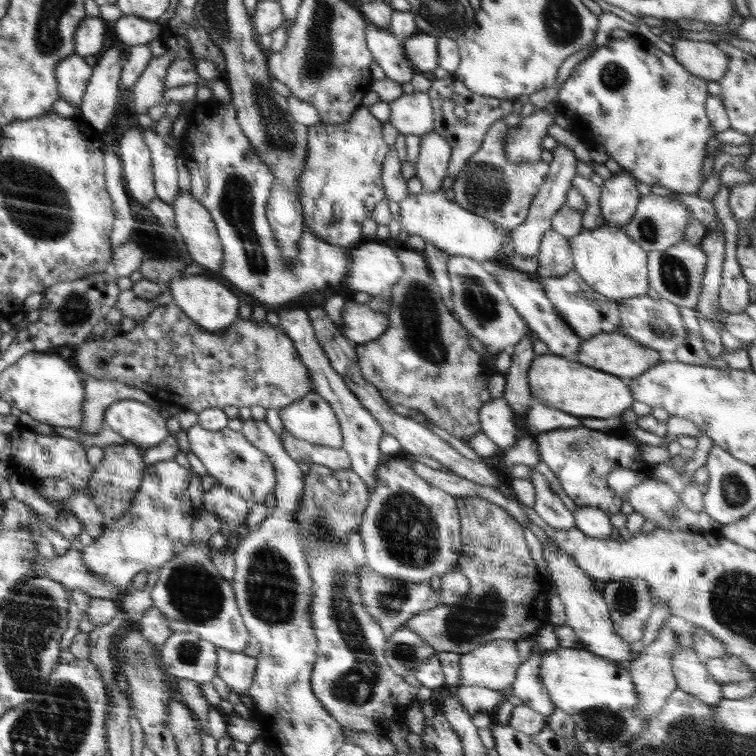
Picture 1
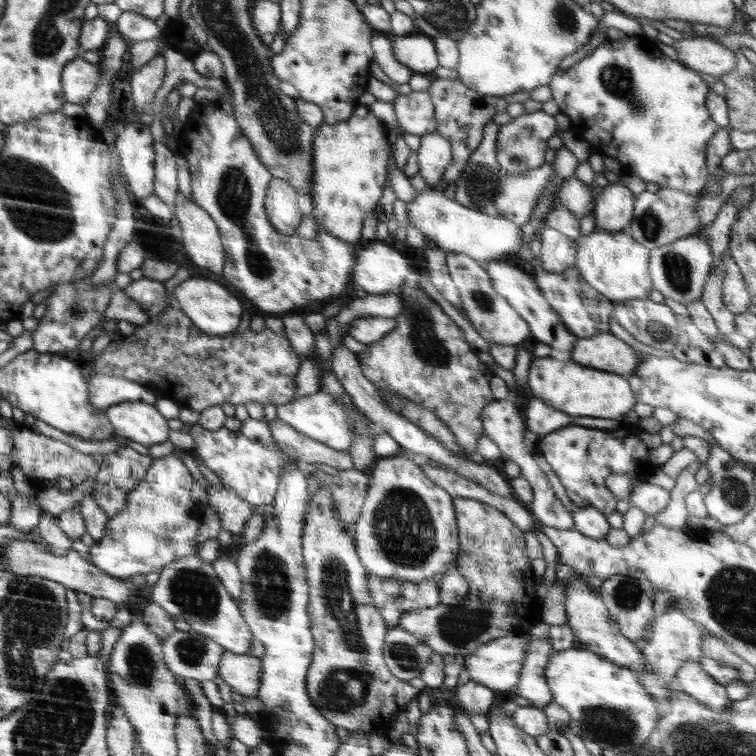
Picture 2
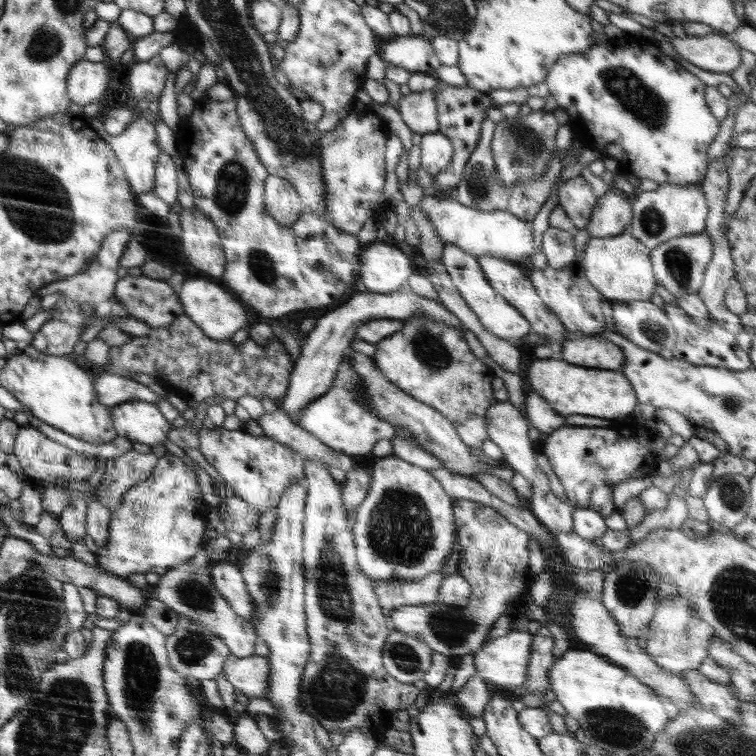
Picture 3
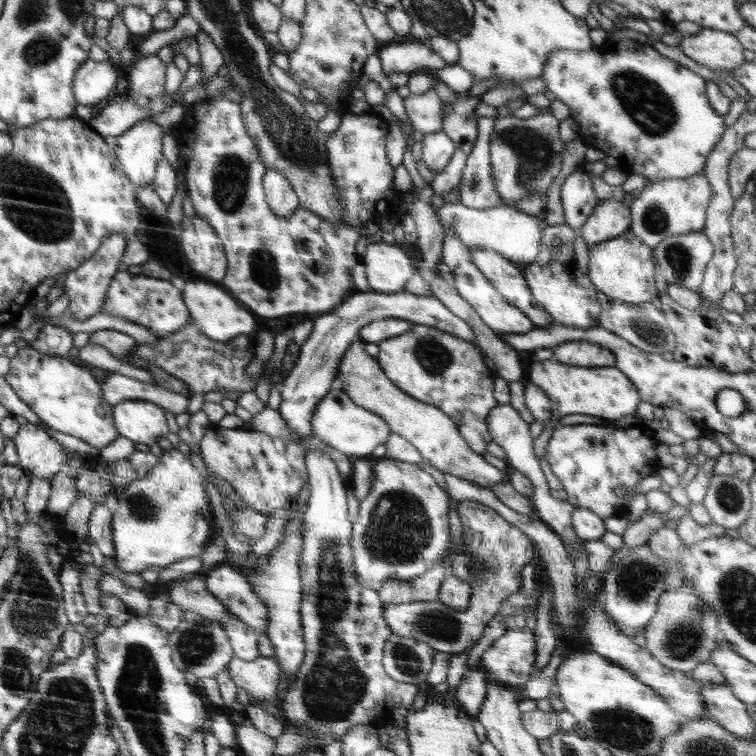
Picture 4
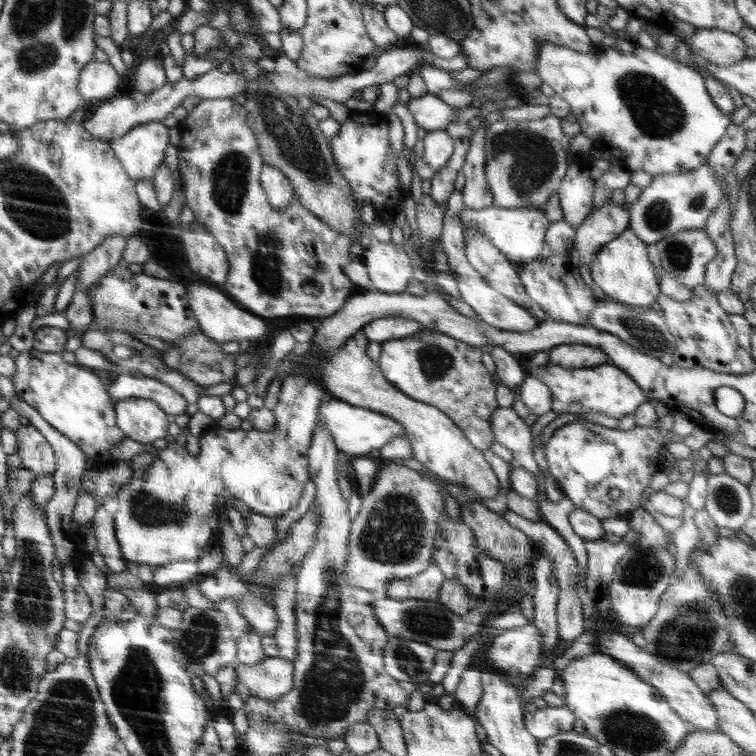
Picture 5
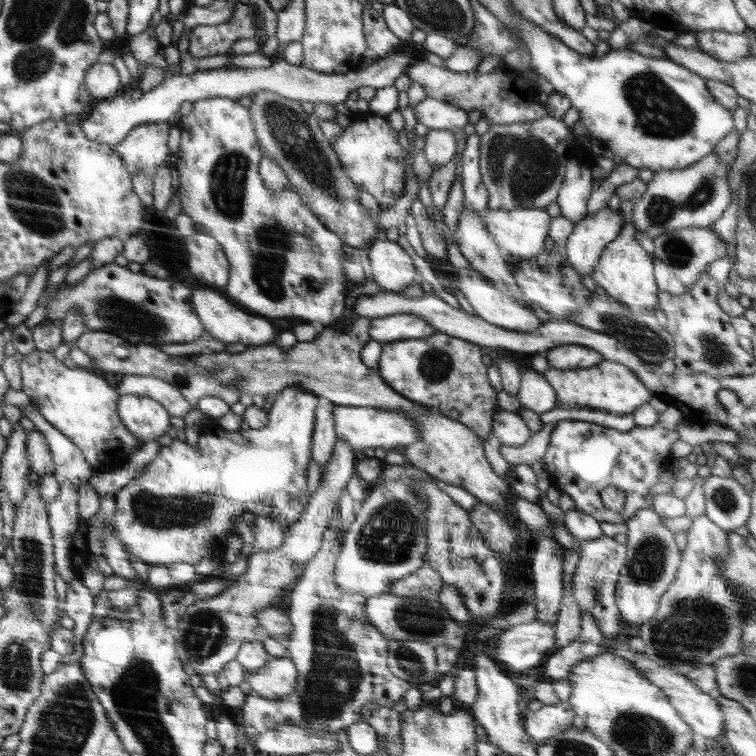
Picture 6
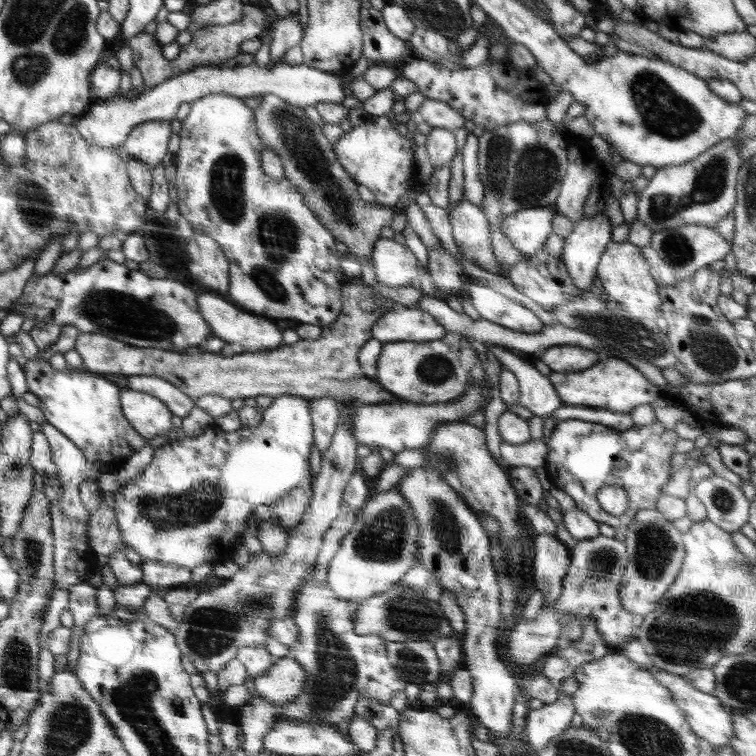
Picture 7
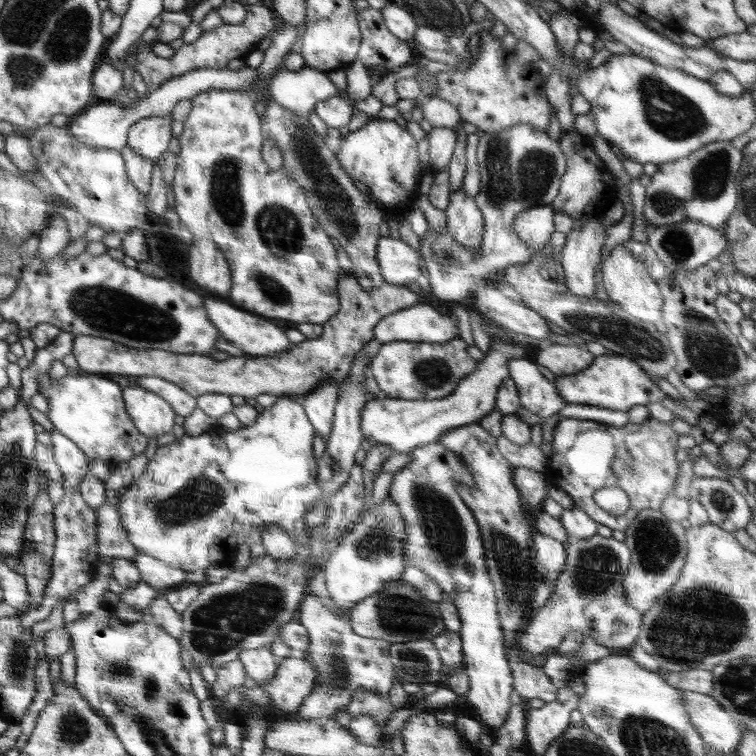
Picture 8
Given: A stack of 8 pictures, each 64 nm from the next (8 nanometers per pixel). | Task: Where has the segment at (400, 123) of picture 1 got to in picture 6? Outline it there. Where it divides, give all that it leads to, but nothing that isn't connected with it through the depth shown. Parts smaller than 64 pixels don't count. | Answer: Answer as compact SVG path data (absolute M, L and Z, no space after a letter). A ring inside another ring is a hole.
M427 97L414 106L416 120L432 130L469 129L469 113L445 101Z

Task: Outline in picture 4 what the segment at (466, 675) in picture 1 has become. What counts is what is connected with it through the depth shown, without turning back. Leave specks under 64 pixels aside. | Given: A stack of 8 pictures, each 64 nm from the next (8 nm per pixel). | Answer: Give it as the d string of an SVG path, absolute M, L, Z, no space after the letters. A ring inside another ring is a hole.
M528 627L507 630L481 656L482 674L488 680L514 687L530 678L536 656L536 640Z

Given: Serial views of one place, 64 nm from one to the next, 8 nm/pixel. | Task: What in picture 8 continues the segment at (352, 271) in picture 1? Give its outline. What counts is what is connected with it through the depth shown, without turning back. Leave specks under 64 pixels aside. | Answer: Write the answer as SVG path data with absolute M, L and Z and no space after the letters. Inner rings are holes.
M379 237L376 258L380 265L381 276L384 282L404 286L410 280L416 280L421 275L420 267L418 266L420 257L419 252L402 241L402 239Z

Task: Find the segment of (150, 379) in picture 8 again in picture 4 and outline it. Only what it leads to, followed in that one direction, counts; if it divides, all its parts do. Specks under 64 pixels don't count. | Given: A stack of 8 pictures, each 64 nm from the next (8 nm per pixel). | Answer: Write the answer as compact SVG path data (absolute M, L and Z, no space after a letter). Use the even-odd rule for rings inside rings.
M117 373L106 377L103 382L103 397L108 404L114 406L120 400L142 399L157 404L174 415L187 412L188 397L168 390L154 383L145 383L134 377L126 377Z

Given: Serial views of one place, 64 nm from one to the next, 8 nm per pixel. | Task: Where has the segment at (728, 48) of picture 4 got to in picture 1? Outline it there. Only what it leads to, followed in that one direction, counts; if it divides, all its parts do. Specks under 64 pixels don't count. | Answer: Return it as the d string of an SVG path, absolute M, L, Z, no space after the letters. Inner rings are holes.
M676 39L671 45L673 57L693 76L720 81L728 70L729 56L710 41Z

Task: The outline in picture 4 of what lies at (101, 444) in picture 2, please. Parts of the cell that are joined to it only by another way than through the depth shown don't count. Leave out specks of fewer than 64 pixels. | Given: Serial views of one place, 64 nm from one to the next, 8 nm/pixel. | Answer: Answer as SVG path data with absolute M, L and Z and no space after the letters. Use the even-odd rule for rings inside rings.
M42 422L38 425L53 439L60 442L66 449L76 451L76 453L78 453L82 459L99 455L102 456L107 463L113 463L130 457L130 455L132 455L132 453L134 453L136 450L135 443L121 434L118 434L118 438L116 438L116 440L113 440L110 444L108 444L108 446L105 446L97 452L96 448L92 448L90 444L86 444L86 442L80 440L80 438L76 438L75 436L70 436L70 434L64 434L64 432L51 429Z

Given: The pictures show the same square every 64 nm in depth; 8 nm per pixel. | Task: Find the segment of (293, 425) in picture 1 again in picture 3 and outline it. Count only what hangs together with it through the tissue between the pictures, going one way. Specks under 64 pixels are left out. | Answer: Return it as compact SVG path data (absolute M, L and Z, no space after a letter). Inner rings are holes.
M338 377L332 381L328 392L307 404L301 414L288 418L330 448L354 457L368 454L379 440L390 435L388 423L360 406Z

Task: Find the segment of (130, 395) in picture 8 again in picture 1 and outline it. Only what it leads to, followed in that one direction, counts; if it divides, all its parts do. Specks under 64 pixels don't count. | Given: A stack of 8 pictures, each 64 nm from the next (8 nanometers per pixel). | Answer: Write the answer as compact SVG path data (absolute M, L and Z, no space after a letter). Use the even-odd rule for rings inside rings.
M136 399L118 400L106 410L103 423L126 441L143 448L160 444L170 432L159 410Z

